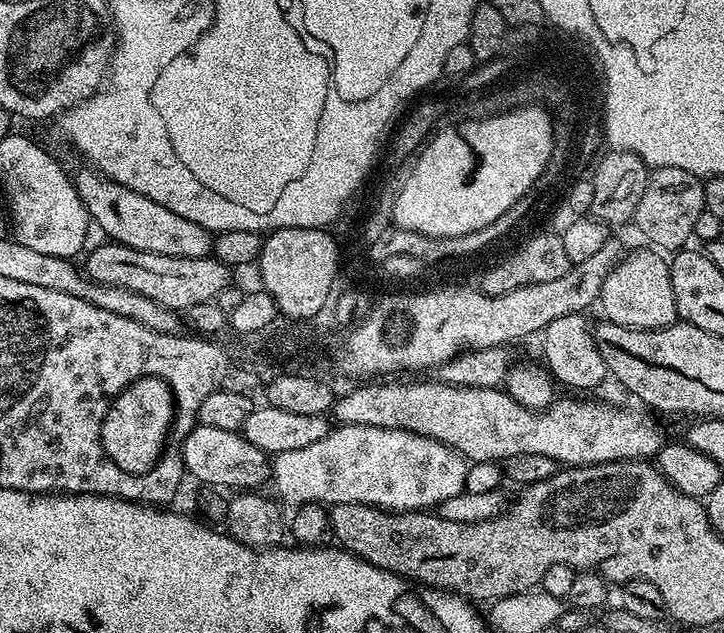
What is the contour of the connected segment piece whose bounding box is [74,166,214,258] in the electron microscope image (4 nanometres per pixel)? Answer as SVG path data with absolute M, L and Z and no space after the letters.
M84 166L80 173L75 173L74 183L82 202L86 206L91 223L105 232L109 241L125 244L134 250L142 250L150 254L166 254L170 258L202 258L212 251L213 233L207 232L198 222L190 222L190 218L182 218L182 214L174 214L158 202L146 198L140 192L124 188L109 176L101 176L95 168Z

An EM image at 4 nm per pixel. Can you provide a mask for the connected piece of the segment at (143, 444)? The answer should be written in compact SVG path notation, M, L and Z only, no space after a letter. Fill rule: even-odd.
M144 376L112 400L100 442L105 454L126 473L142 474L156 465L175 419L175 400L164 380Z

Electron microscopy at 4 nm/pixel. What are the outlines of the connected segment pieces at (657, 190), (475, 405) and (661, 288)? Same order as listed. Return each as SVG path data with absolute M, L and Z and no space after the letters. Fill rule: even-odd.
M658 168L648 177L646 190L642 190L642 198L638 201L638 210L634 217L634 225L649 240L653 249L680 250L694 236L694 222L698 222L698 214L704 210L704 180L692 172L677 168Z
M439 379L420 380L417 384L384 384L388 382L364 382L361 388L356 388L353 392L348 392L344 397L337 399L334 404L334 416L340 424L357 424L358 426L382 426L383 428L393 428L394 430L406 430L414 434L422 434L426 438L434 438L446 446L450 446L459 452L465 460L475 462L477 460L494 460L503 462L514 454L546 454L546 458L554 458L557 465L575 466L581 468L587 464L601 464L602 462L614 462L615 460L638 460L641 458L655 457L656 453L664 447L666 437L660 433L660 428L647 416L647 411L636 408L619 408L616 404L603 404L600 400L563 400L557 398L552 401L552 405L543 410L533 410L514 402L514 398L508 395L507 391L500 388L468 388L457 384L445 384Z
M644 248L630 253L629 256L627 253L612 267L600 291L598 304L599 307L604 307L603 315L606 319L618 326L638 330L665 328L678 320L672 270L669 261L663 260L659 251Z

